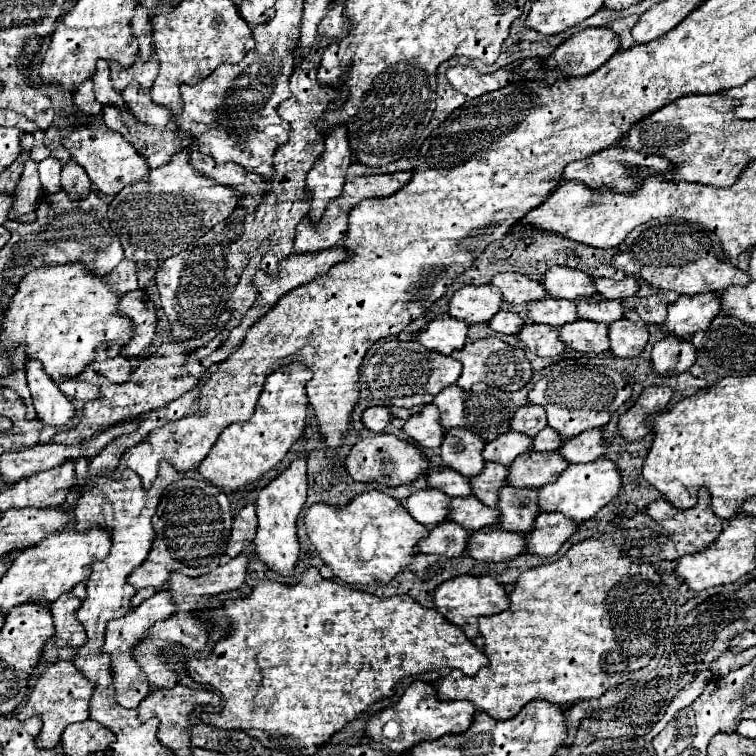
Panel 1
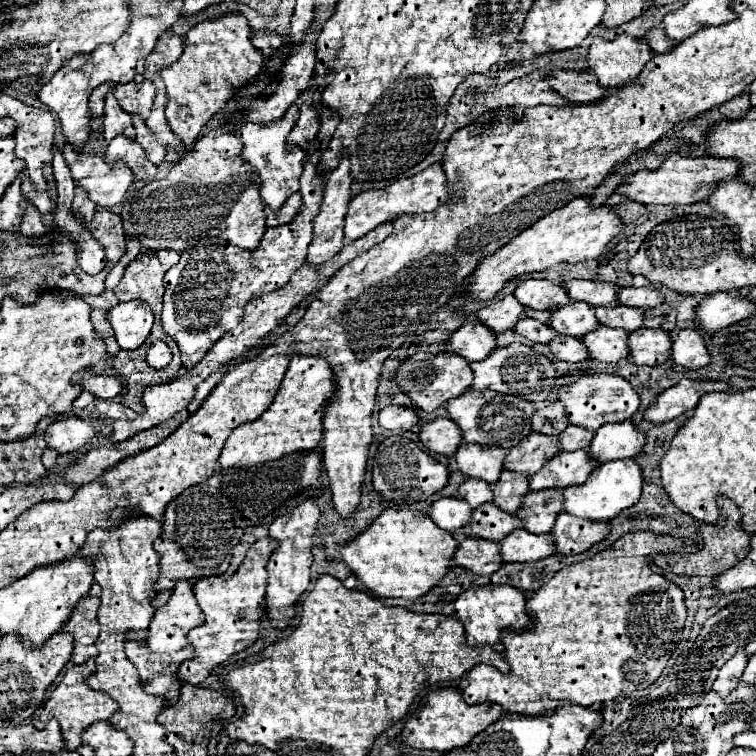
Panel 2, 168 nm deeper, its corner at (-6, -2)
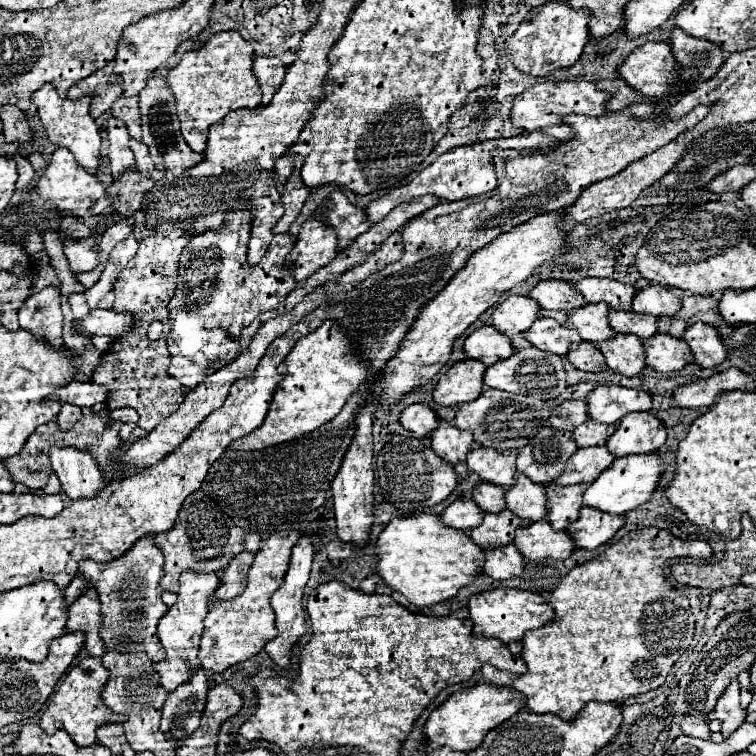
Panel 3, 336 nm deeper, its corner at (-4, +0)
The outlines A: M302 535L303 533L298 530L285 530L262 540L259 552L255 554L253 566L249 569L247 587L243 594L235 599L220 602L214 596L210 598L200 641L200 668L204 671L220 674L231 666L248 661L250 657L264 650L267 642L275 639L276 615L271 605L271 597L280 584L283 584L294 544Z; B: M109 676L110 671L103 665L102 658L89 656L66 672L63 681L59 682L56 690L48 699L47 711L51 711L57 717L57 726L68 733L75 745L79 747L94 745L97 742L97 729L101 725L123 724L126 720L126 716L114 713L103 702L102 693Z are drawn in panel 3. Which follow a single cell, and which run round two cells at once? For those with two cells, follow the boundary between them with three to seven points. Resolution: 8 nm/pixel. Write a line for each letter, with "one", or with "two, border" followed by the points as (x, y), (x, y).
A: one
B: one

